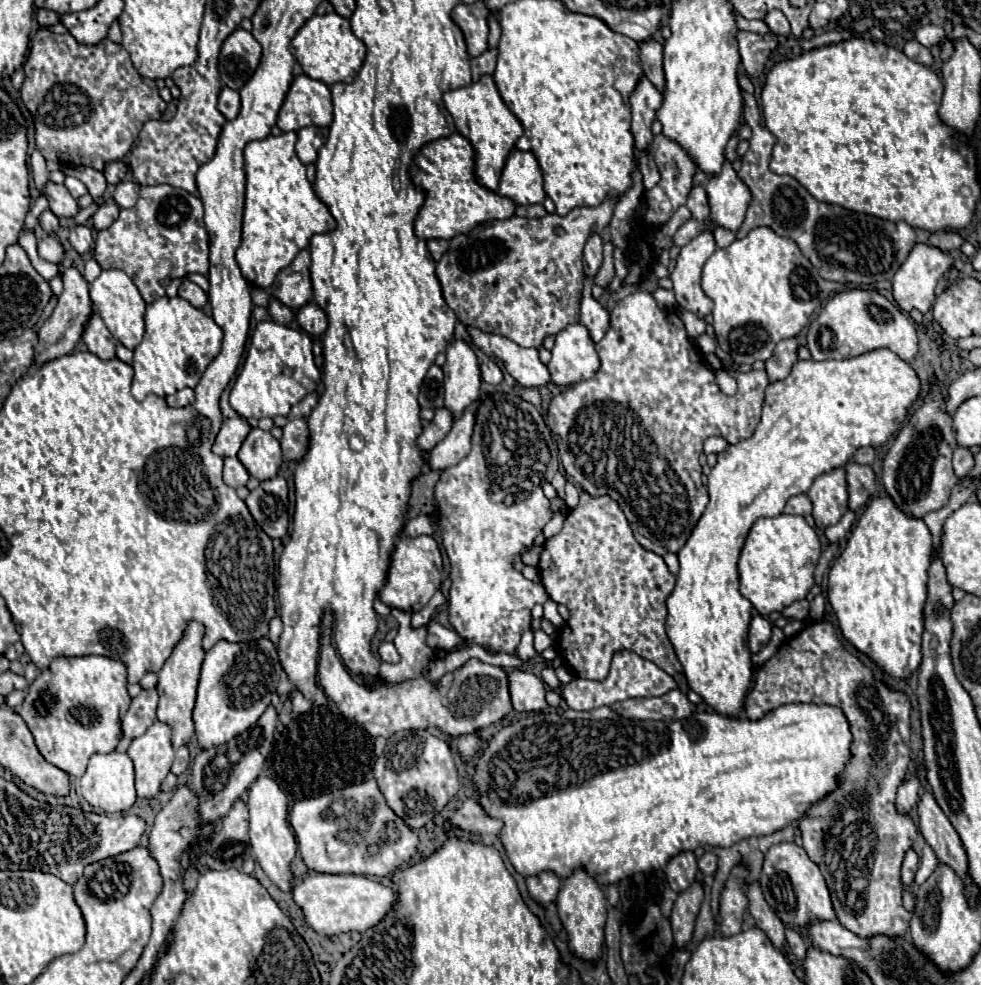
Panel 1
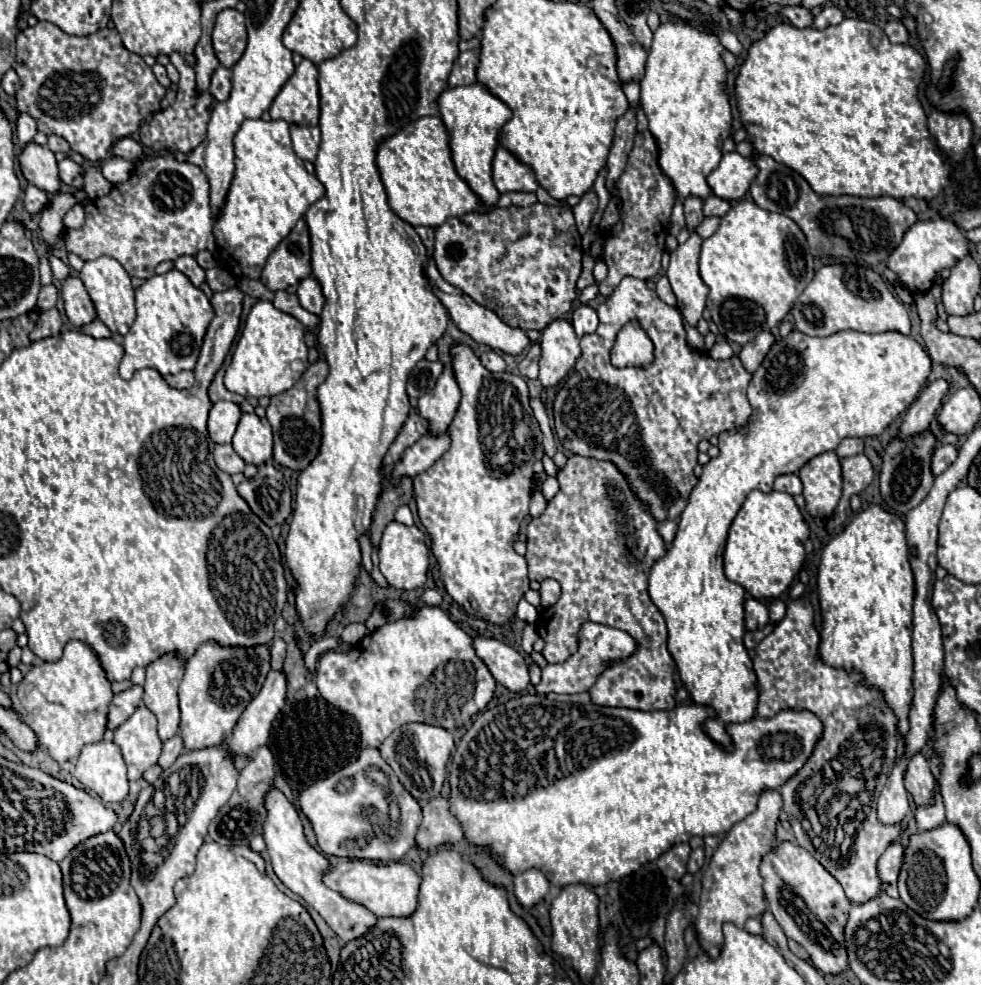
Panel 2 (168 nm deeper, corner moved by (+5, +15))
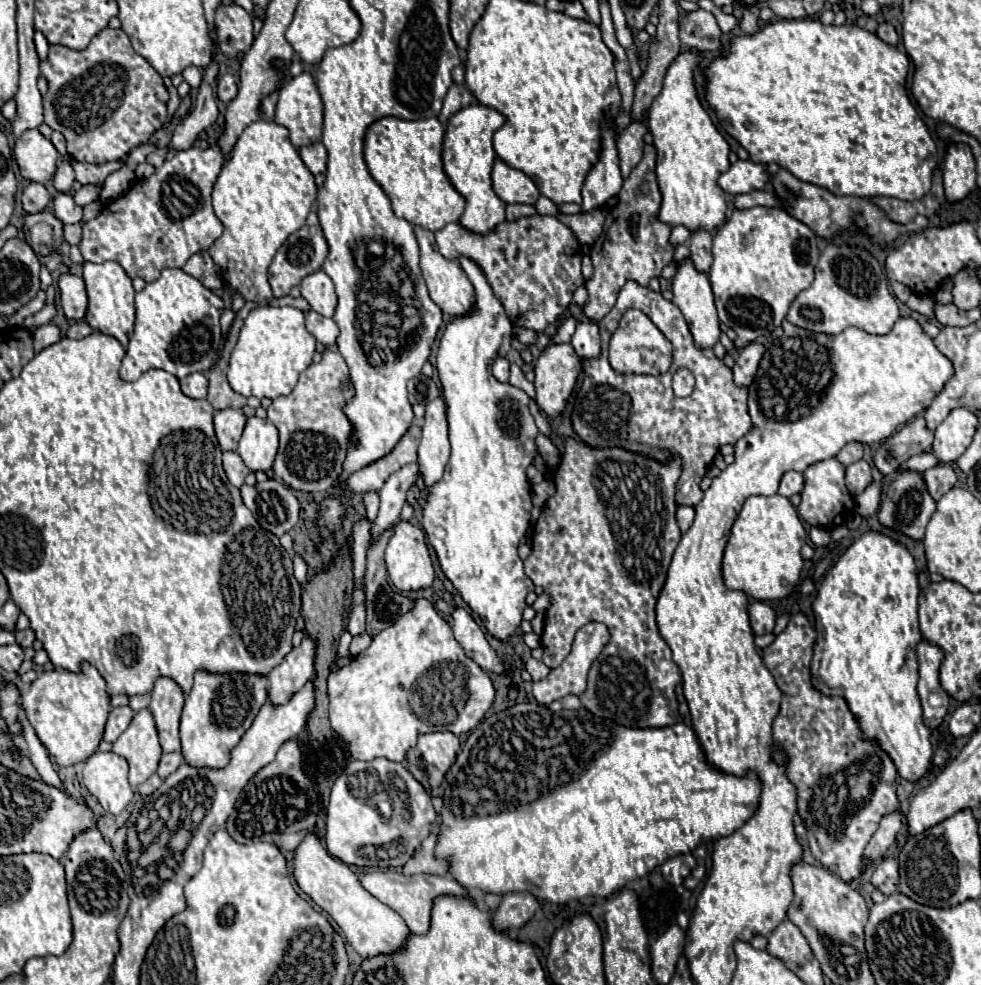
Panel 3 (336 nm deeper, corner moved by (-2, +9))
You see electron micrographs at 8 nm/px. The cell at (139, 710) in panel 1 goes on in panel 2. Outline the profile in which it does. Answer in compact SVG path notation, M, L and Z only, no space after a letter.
M134 685L132 689L128 689L124 693L114 695L114 699L108 707L108 729L120 727L136 711L136 707L142 701L142 695L144 695L144 689L138 685Z

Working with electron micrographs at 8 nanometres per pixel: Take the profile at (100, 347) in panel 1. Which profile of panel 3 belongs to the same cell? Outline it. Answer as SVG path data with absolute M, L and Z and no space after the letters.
M61 275L59 277L59 291L61 291L61 307L67 319L83 321L87 315L87 293L83 277L77 275Z

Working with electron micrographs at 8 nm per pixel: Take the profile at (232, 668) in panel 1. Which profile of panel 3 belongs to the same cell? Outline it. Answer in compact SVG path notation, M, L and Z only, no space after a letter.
M205 669L195 673L195 683L185 699L181 715L181 745L183 759L193 767L219 769L229 763L231 749L241 735L251 727L259 709L267 703L269 681L265 675L251 673L209 673Z

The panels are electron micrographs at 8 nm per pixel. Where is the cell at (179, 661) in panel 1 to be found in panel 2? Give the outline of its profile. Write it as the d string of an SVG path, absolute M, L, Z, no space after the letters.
M164 655L146 667L144 705L158 719L158 735L162 741L178 733L178 685L184 675L184 663L176 655Z

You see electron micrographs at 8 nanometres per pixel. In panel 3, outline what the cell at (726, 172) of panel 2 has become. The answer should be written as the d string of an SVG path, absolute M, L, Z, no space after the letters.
M737 161L717 179L719 187L729 195L751 193L751 191L763 189L767 181L769 181L767 167L753 161Z

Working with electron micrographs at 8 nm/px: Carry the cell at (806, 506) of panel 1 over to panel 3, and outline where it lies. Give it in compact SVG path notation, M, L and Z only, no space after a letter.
M787 471L779 483L779 495L791 497L795 493L803 491L803 473L797 471Z

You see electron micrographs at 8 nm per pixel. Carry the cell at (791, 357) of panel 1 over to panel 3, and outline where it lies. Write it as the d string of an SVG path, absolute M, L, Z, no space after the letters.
M749 343L747 347L741 349L737 363L735 363L735 383L737 385L749 387L753 383L763 353L765 353L765 345L761 343Z

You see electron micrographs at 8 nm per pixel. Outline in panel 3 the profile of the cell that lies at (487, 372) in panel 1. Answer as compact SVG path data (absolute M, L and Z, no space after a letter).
M499 357L495 363L493 363L493 375L495 379L499 379L501 383L507 383L509 381L509 361L505 357Z

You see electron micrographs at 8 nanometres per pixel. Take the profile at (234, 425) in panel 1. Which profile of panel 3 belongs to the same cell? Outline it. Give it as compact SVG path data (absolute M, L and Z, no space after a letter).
M241 409L215 411L215 433L217 433L219 447L223 451L235 451L237 449L245 421L247 421L247 417L243 415Z

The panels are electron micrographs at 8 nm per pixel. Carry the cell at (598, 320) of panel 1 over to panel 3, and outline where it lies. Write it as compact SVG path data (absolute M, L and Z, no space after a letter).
M581 321L577 325L577 331L571 339L573 349L577 351L579 357L589 359L599 355L601 351L601 335L599 335L599 327L595 321Z

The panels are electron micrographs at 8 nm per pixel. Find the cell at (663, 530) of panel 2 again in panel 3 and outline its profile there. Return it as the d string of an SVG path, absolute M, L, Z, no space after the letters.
M679 507L679 509L677 509L677 525L679 525L681 533L685 533L685 531L691 527L693 517L695 517L693 507Z

